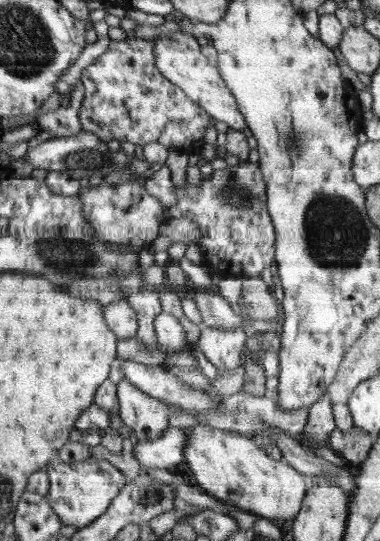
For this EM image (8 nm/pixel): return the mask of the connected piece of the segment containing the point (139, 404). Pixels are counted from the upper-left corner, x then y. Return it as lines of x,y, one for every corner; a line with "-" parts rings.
129,379
118,383
118,398
119,414
139,441
157,439
171,427
169,405
141,391

